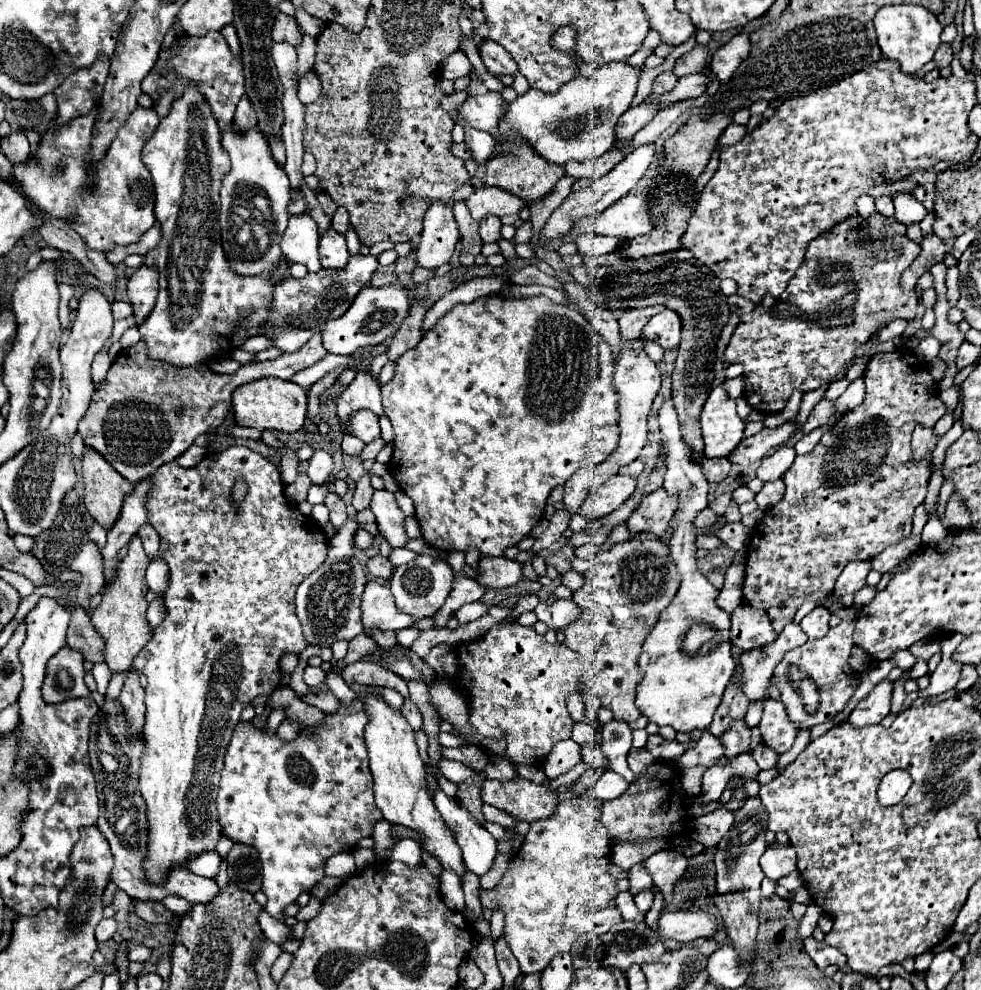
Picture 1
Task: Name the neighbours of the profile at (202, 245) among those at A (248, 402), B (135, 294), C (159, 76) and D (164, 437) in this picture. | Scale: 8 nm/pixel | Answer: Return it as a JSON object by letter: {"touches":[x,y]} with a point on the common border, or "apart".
{"A":"apart","B":{"touches":[157,293]},"C":{"touches":[203,98]},"D":{"touches":[167,362]}}

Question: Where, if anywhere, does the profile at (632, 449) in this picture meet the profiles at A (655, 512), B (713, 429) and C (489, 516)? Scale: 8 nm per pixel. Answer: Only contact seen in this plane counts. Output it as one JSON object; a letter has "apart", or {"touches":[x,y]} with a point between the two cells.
{"A":"apart","B":"apart","C":{"touches":[618,418]}}

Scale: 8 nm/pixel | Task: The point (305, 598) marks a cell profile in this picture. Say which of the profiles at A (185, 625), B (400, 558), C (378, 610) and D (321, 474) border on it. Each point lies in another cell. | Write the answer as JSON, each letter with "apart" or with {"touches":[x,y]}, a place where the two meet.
{"A":{"touches":[296,590]},"B":"apart","C":{"touches":[360,606]},"D":"apart"}

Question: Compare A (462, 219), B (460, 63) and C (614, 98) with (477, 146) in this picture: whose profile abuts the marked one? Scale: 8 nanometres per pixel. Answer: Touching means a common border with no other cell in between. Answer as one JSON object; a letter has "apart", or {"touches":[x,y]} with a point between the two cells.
{"A":"apart","B":"apart","C":{"touches":[494,144]}}

